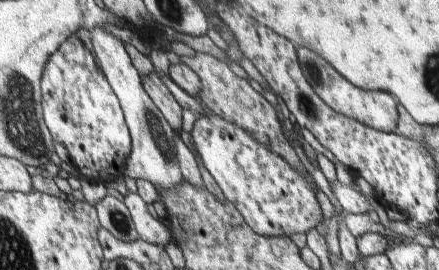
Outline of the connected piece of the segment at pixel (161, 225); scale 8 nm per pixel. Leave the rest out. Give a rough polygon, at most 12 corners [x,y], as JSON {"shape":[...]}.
{"shape":[[137,193],[125,196],[139,239],[165,247],[172,235]]}

